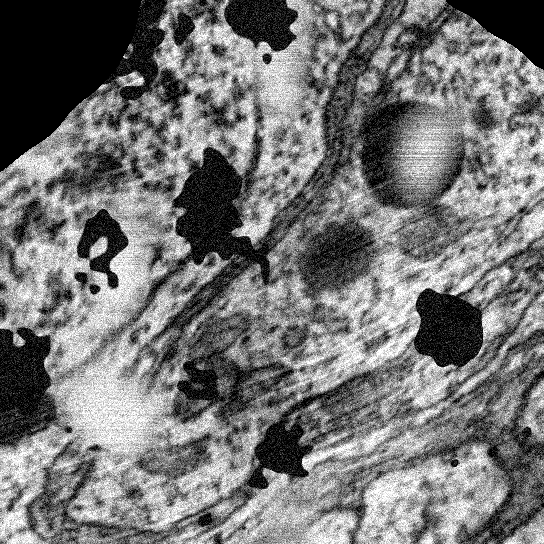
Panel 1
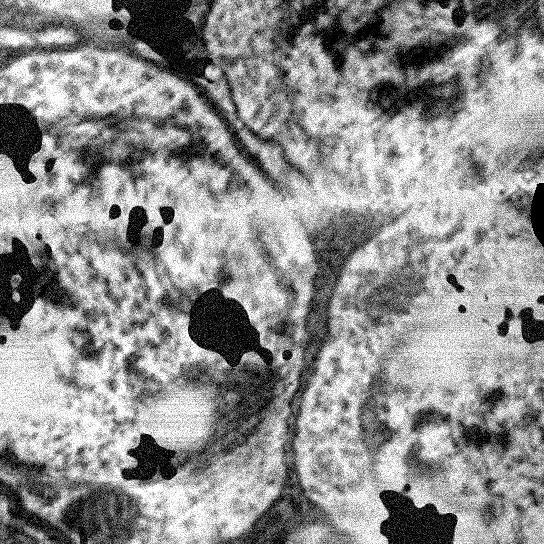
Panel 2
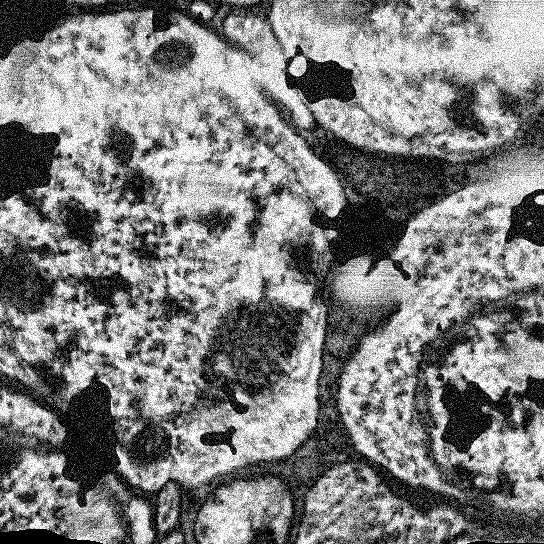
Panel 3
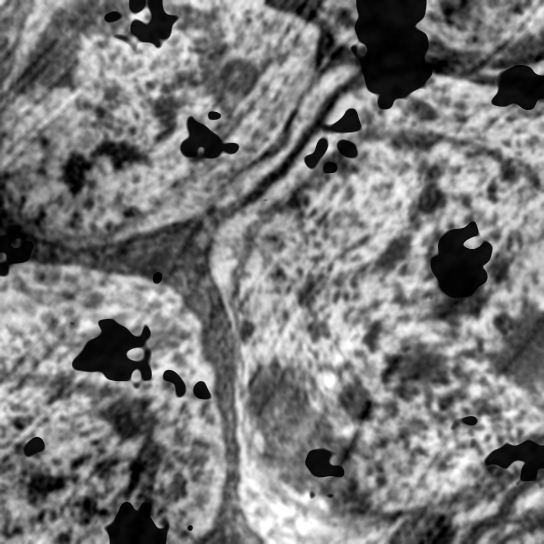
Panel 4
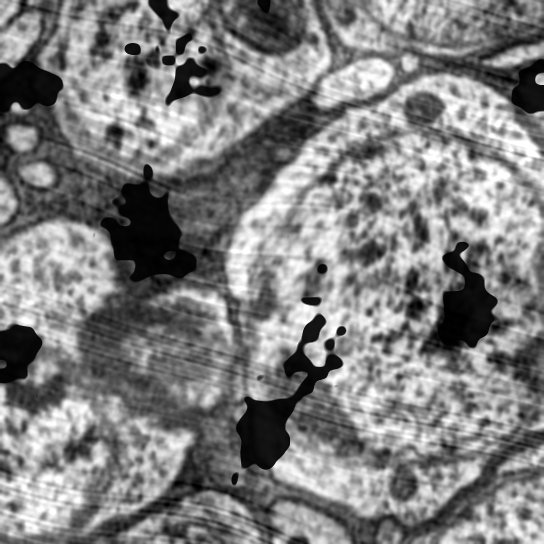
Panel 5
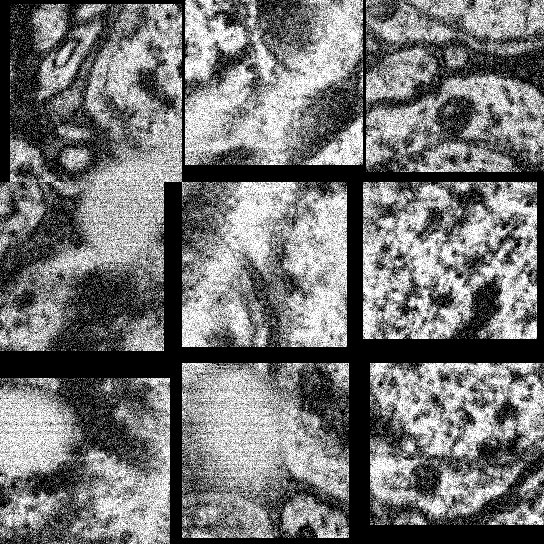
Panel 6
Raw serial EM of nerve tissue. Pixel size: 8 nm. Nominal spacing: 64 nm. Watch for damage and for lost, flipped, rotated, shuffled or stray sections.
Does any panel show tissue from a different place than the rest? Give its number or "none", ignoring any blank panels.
1

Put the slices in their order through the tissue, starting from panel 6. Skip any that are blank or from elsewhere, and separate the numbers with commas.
6, 5, 3, 4, 2

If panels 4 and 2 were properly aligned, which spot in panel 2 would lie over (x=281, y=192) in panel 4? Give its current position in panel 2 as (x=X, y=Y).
(x=241, y=169)

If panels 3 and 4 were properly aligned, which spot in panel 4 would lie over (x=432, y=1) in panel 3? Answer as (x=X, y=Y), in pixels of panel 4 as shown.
(x=141, y=87)

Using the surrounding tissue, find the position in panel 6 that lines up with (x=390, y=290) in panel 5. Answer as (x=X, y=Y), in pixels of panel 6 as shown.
(x=416, y=283)

